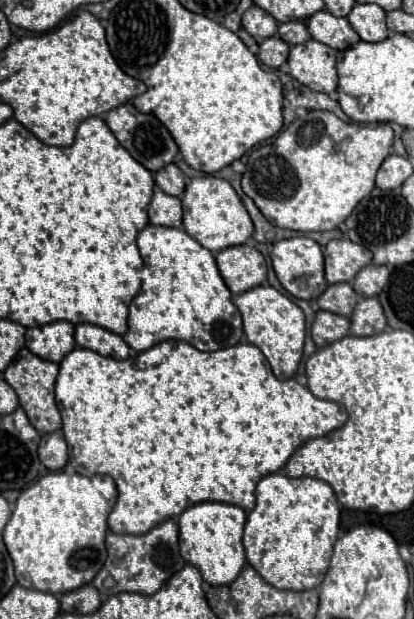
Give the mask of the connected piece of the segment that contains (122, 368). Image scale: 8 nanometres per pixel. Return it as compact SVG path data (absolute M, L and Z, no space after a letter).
M162 341L154 347L150 347L148 351L136 353L124 361L112 359L112 357L102 357L90 349L72 349L72 353L68 353L68 357L64 357L64 361L60 363L60 373L56 377L56 405L60 409L62 417L62 431L66 437L66 443L69 449L69 460L66 466L57 471L64 473L78 473L84 477L92 477L92 475L110 475L118 487L118 501L112 509L112 513L108 515L108 527L114 533L132 533L132 535L142 535L148 533L152 527L160 525L166 519L178 517L184 509L202 503L202 501L222 501L222 503L232 503L242 507L244 511L250 511L254 507L254 489L256 483L282 469L288 461L288 457L308 439L314 437L322 437L338 427L342 427L348 419L348 413L334 401L326 401L326 399L318 399L310 393L308 387L298 385L294 379L286 379L280 381L274 377L272 369L268 367L266 357L262 355L262 351L252 345L252 343L238 343L234 347L228 349L220 349L214 353L202 353L196 347L192 347L186 341Z

